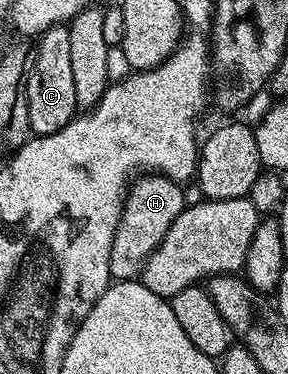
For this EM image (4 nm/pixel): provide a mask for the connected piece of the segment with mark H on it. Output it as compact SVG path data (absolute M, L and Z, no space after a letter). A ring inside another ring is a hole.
M140 175L133 180L124 199L124 210L110 247L110 278L113 282L139 278L146 259L166 239L170 223L186 207L184 193L177 182L159 175Z

